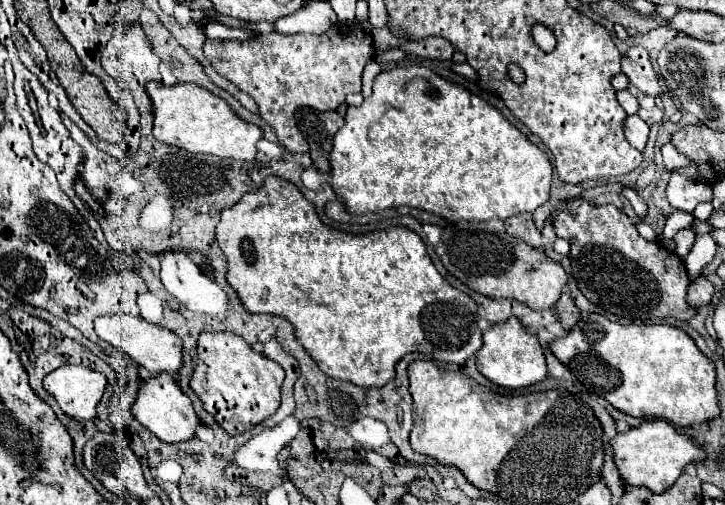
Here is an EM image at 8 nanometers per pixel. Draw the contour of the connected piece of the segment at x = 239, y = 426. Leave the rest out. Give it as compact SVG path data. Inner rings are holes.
M235 333L199 335L197 367L191 377L191 389L229 435L241 435L253 429L279 409L283 379L285 371L275 361L255 353L243 337Z

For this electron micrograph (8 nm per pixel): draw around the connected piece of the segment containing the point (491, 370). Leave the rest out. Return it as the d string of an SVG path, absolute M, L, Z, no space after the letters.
M503 321L499 325L491 325L483 333L483 345L477 351L477 369L491 383L507 389L527 387L547 377L547 363L539 337L527 333L525 325L519 325L519 321Z

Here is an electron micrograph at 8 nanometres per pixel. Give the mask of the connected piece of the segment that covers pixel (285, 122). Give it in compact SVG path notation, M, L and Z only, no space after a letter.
M335 23L323 35L271 33L257 35L253 41L207 39L203 51L219 75L257 101L261 117L275 129L279 143L291 153L309 149L303 137L291 137L293 109L305 105L315 105L317 111L337 109L349 93L361 93L363 67L375 57L371 35L353 23Z

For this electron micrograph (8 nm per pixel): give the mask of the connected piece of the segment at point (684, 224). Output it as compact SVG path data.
M675 211L667 217L667 223L665 223L665 229L663 229L663 237L665 239L673 239L673 235L681 229L689 229L693 225L693 215L689 213L683 213L683 211Z

